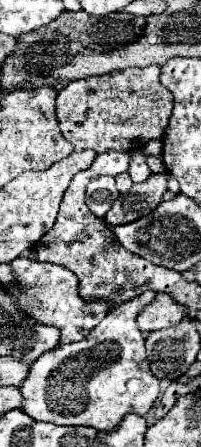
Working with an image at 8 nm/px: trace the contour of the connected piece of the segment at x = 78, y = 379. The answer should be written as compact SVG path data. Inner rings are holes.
M153 291L141 293L139 297L113 307L109 315L95 329L91 329L91 333L83 341L59 345L43 353L31 365L25 383L19 387L25 397L23 411L37 421L47 421L55 425L85 425L97 431L113 431L119 425L119 421L129 413L147 415L155 399L159 397L159 379L149 371L145 355L145 335L137 329L135 319L141 313L141 309L145 309L153 299Z

